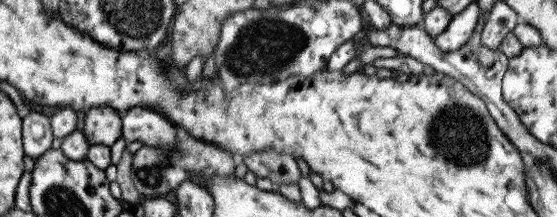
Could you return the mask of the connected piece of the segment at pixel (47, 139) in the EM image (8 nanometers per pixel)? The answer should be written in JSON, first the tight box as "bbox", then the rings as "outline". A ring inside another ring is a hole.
{"bbox":[21,112,52,159],"outline":[[[31,112],[23,117],[23,127],[21,127],[21,137],[23,137],[24,155],[31,159],[39,157],[51,147],[52,131],[50,119],[42,112]]]}

